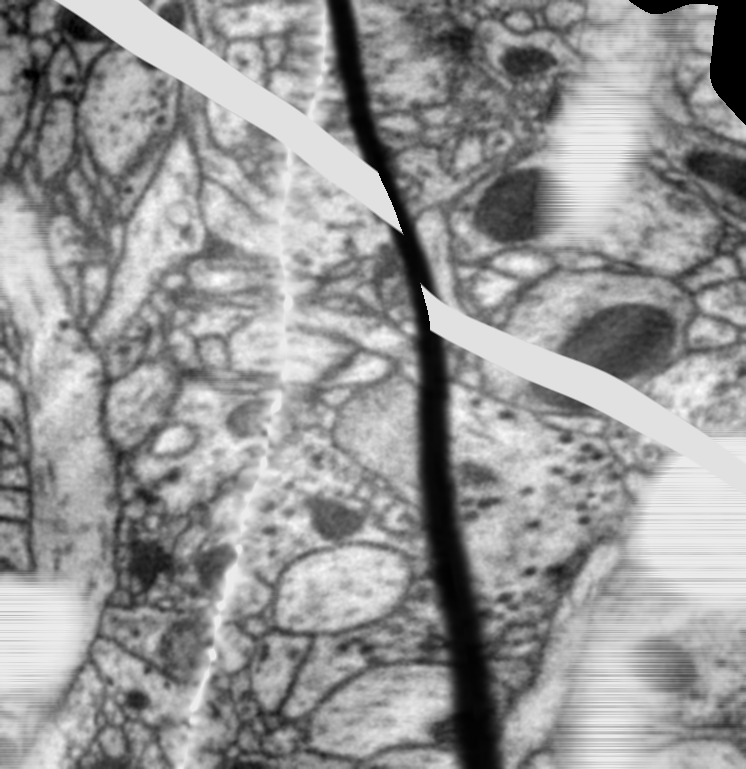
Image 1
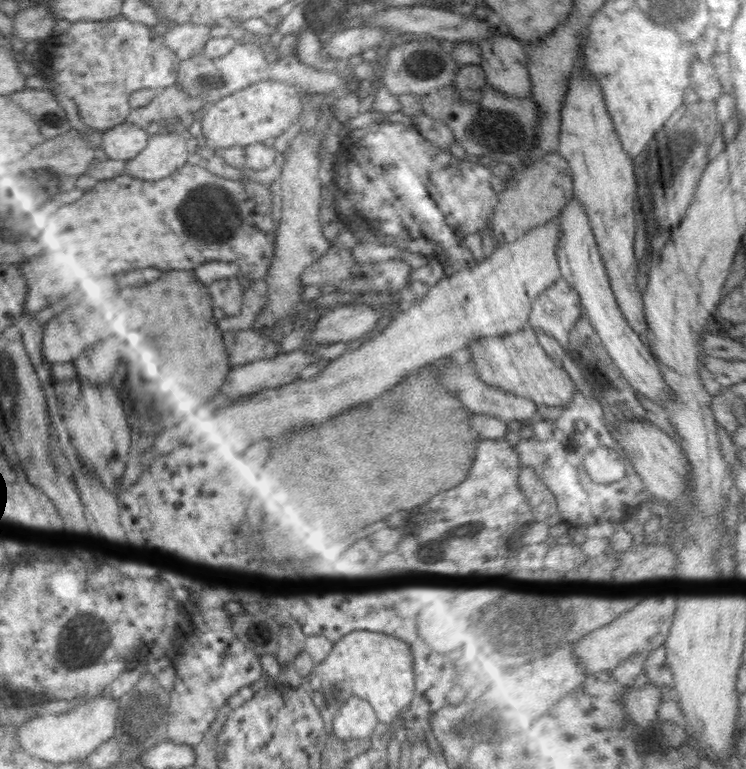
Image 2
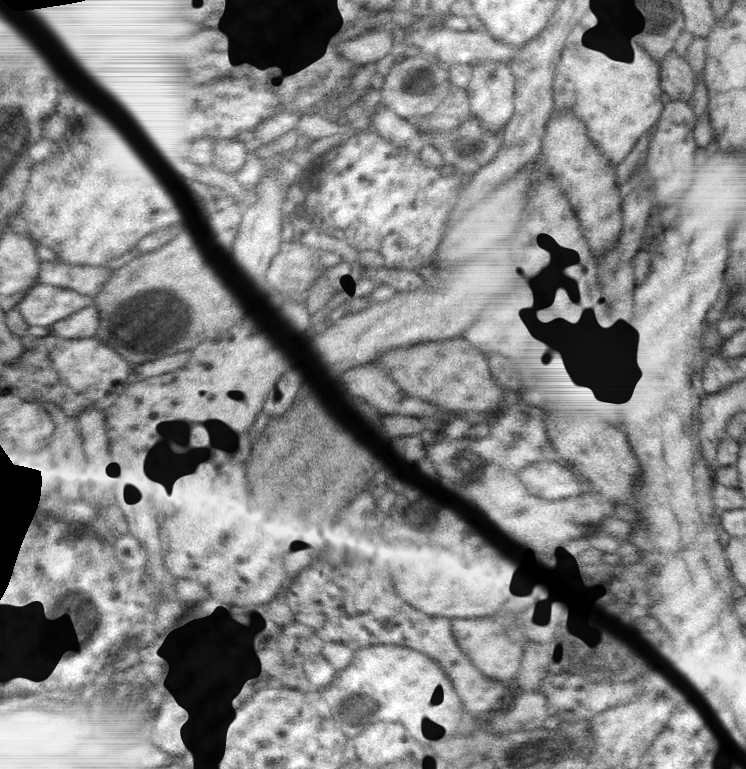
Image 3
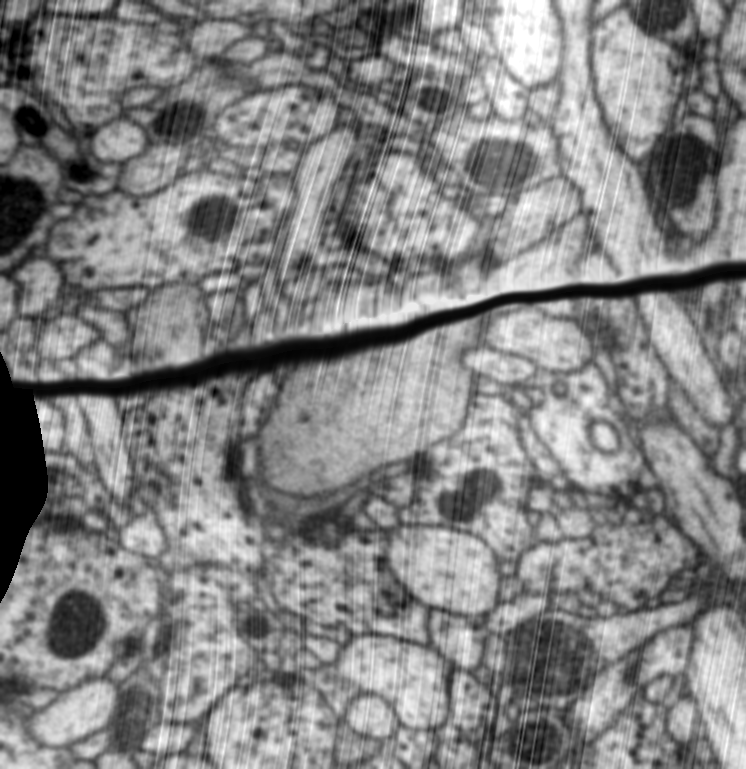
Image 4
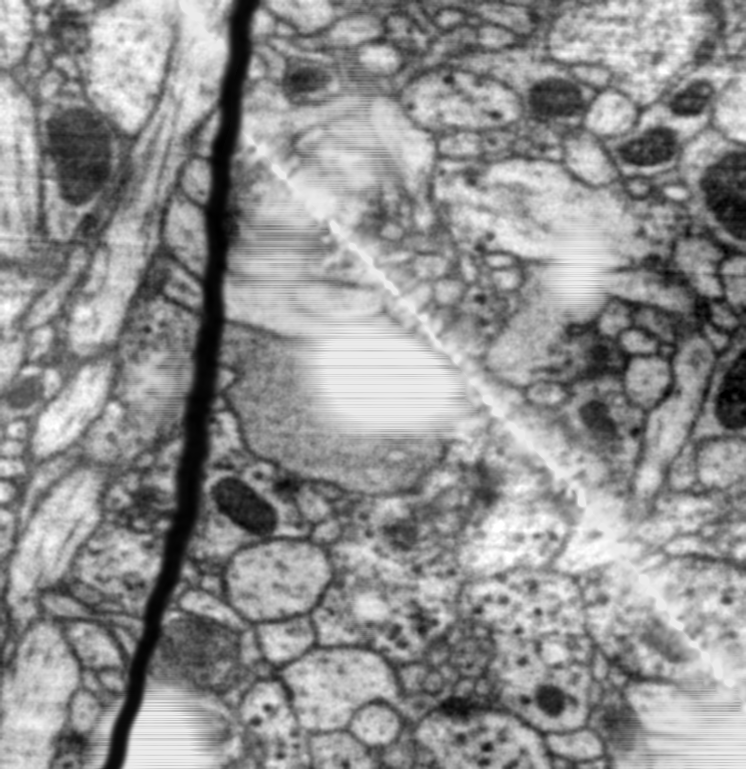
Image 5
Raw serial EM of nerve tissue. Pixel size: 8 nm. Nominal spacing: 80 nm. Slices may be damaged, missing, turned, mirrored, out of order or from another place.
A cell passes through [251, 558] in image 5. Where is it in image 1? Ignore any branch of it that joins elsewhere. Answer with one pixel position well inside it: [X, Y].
[339, 588]

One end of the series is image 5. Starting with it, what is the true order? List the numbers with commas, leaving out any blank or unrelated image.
5, 4, 2, 3, 1

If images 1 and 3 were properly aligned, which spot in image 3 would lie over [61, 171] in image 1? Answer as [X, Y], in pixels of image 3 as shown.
[660, 173]

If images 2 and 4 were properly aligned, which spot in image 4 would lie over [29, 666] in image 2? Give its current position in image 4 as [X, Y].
[21, 650]

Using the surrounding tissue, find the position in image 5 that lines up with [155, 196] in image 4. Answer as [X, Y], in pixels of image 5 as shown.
[582, 178]

